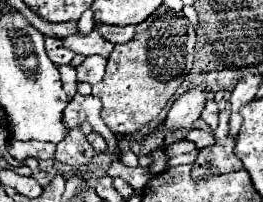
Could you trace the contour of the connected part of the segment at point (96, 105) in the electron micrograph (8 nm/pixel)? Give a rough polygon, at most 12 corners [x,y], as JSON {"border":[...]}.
{"border":[[78,93],[64,109],[68,129],[90,123],[116,149],[116,137],[100,119],[102,103]]}

